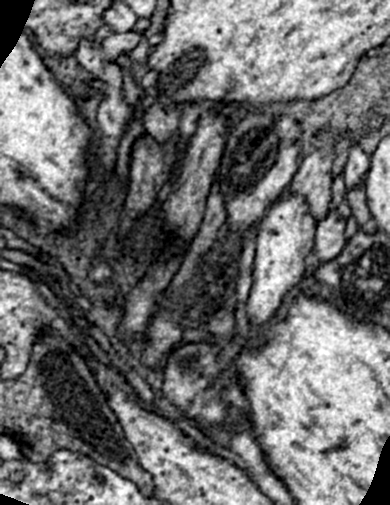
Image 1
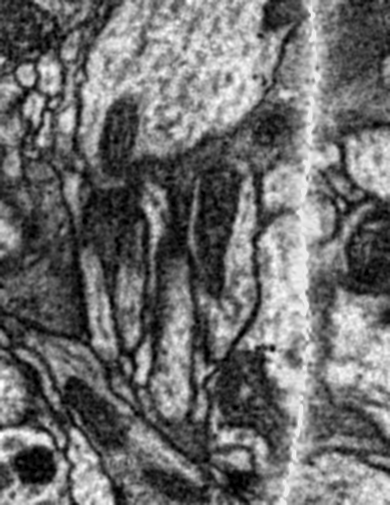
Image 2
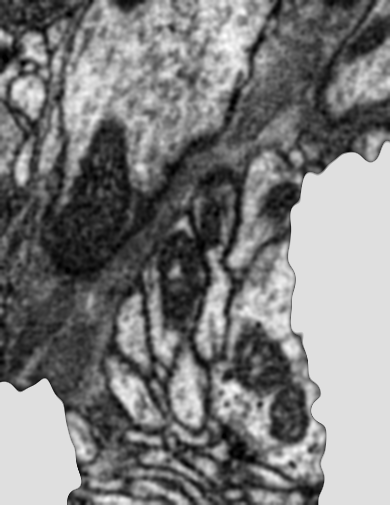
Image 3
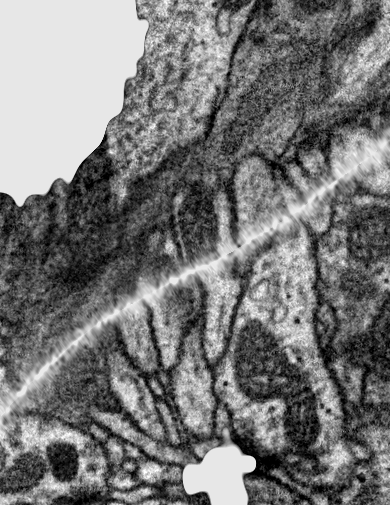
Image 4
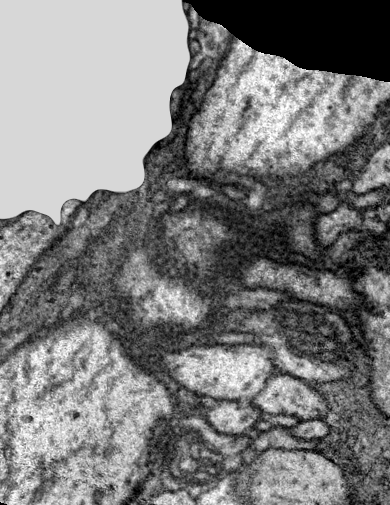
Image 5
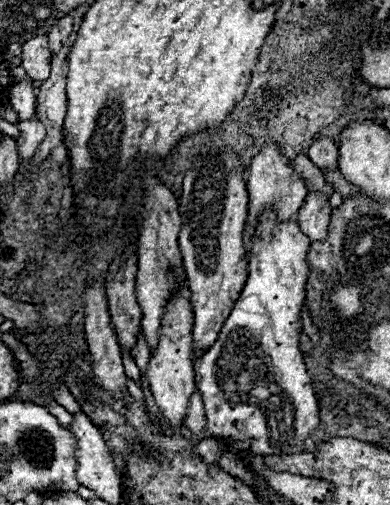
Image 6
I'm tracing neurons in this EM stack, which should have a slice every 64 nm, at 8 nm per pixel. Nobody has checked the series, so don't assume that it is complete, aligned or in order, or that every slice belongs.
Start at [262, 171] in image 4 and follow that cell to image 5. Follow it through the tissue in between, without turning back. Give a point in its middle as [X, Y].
[282, 394]

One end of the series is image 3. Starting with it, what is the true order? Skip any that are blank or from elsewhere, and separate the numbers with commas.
3, 4, 6, 2, 1, 5

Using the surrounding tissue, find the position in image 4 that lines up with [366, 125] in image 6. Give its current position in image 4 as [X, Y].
[350, 115]

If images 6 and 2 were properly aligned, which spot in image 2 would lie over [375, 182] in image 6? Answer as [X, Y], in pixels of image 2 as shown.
[383, 196]

